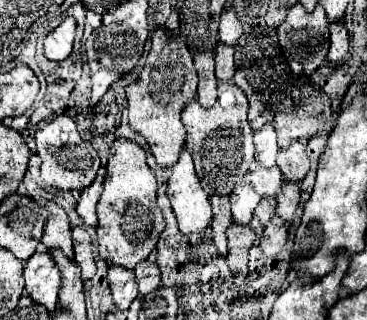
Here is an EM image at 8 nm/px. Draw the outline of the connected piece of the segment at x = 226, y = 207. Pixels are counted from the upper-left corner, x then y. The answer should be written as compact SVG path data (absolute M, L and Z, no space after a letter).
M214 195L212 197L212 211L214 211L214 221L212 221L211 230L214 243L220 251L220 257L227 257L226 231L232 225L231 206L228 197Z

